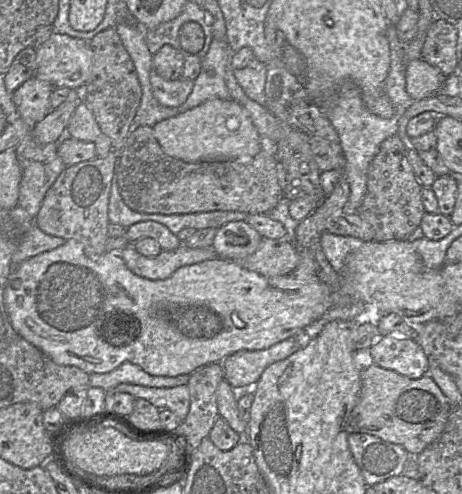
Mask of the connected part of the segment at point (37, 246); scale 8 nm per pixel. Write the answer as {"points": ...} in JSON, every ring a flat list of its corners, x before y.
{"points":[[36,224,26,232,22,243,12,256,10,275,15,274,21,263,43,252,53,250,65,243,61,237,51,236,39,229]]}

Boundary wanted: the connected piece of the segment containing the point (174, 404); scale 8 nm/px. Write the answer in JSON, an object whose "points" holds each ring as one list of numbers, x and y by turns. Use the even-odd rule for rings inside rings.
{"points":[[122,383,115,388,106,391,106,395,112,393,128,393,135,398,148,400,158,409,169,409,179,419,180,423,185,419,189,411,190,394,187,385,174,387,150,387,129,383]]}

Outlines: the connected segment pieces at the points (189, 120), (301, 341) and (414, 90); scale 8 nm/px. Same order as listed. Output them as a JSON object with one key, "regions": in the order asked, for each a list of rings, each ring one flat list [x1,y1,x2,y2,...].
{"regions":[[[209,99,202,104,153,126,163,151,182,161,228,161,252,158,260,150,261,137,244,106,233,99]],[[303,329,269,348,236,351,222,361,224,379,233,388,257,383,266,367,305,347,310,339]],[[423,58,411,60,406,65,406,90,414,101,419,101,437,93,446,76]]]}

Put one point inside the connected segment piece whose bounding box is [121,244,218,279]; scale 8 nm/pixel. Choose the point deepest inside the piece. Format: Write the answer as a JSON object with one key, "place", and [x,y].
{"place":[161,266]}

